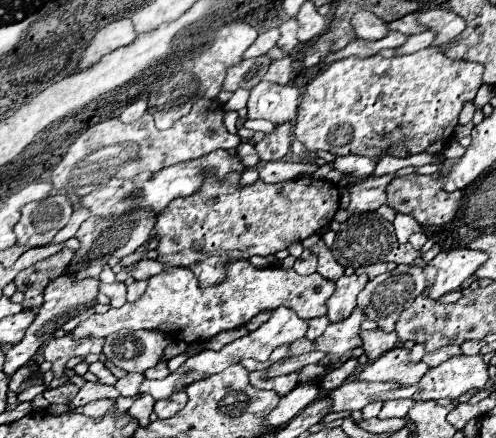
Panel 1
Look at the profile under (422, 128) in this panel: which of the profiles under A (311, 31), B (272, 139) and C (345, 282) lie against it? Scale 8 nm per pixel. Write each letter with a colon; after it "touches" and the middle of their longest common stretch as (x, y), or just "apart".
A: apart
B: touches (292, 130)
C: apart

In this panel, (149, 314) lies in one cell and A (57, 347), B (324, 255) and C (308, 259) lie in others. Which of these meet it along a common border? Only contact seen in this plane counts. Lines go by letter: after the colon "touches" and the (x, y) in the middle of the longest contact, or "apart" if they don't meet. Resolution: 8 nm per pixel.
A: touches (81, 337)
B: touches (325, 278)
C: touches (301, 273)

